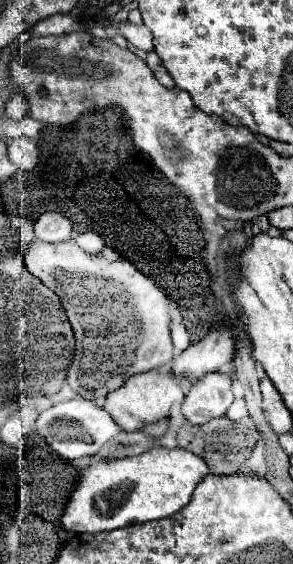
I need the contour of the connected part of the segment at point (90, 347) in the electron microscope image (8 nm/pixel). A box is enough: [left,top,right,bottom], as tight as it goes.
[26,240,174,400]

